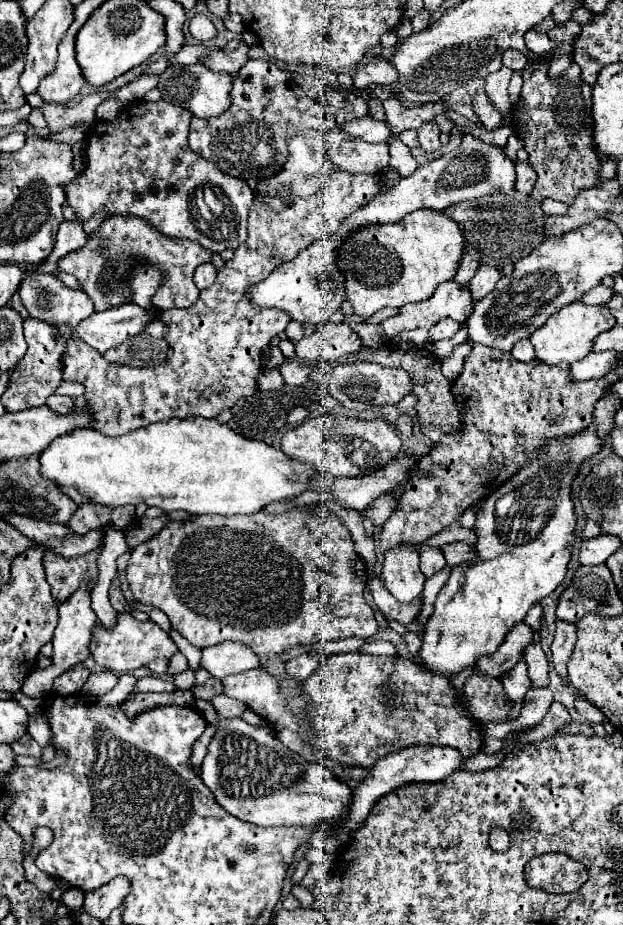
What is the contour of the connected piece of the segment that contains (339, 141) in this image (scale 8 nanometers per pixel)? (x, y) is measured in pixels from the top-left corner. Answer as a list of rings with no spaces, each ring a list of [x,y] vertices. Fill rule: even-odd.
[[[332,130],[326,138],[330,160],[344,172],[352,174],[376,174],[388,166],[388,144],[370,144],[360,139],[351,139],[340,130]]]

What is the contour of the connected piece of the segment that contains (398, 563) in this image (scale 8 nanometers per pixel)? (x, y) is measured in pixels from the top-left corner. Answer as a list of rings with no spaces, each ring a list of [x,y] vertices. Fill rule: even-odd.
[[[404,546],[404,548],[394,548],[392,552],[386,552],[382,580],[388,592],[398,602],[408,604],[416,598],[422,598],[426,576],[420,572],[418,550],[414,546]]]

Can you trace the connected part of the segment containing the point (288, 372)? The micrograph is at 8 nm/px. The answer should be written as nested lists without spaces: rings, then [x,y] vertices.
[[[284,362],[280,366],[282,378],[290,386],[300,386],[308,380],[308,366],[302,366],[298,362]]]

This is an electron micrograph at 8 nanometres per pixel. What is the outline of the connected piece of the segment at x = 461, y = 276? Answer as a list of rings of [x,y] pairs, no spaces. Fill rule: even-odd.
[[[468,242],[468,248],[464,250],[464,256],[462,256],[462,260],[460,260],[460,268],[458,268],[458,272],[456,272],[456,276],[454,276],[454,282],[456,284],[460,284],[460,286],[468,286],[468,282],[472,280],[472,276],[476,274],[476,270],[478,270],[478,260],[480,260],[480,256],[478,256],[478,252],[472,248],[472,244]]]

